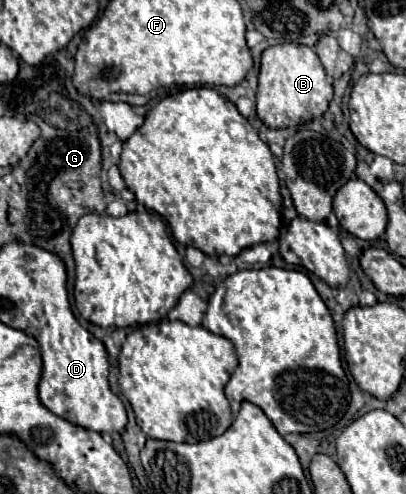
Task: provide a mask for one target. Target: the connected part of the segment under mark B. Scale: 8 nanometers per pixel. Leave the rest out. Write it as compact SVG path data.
M275 45L263 51L257 87L257 117L269 129L297 127L321 117L329 109L333 87L325 69L311 47L305 45Z

